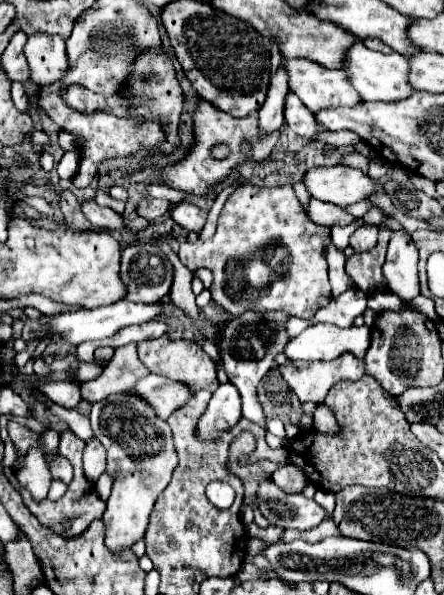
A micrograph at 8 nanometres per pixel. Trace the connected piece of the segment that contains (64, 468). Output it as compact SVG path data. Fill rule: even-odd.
M56 455L54 461L50 461L50 471L52 477L62 479L65 484L69 484L73 477L73 467L62 455Z

